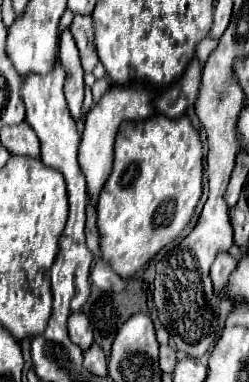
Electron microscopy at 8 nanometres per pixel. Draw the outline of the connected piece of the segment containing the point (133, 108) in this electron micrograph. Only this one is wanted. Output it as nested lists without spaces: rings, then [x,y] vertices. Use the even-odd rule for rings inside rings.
[[[130,84],[130,86],[112,86],[102,100],[88,112],[86,116],[86,130],[82,134],[80,144],[80,166],[88,182],[88,192],[92,196],[92,202],[98,202],[98,194],[110,176],[112,160],[114,160],[114,138],[118,132],[120,122],[124,120],[142,120],[152,116],[152,94],[142,84]]]

